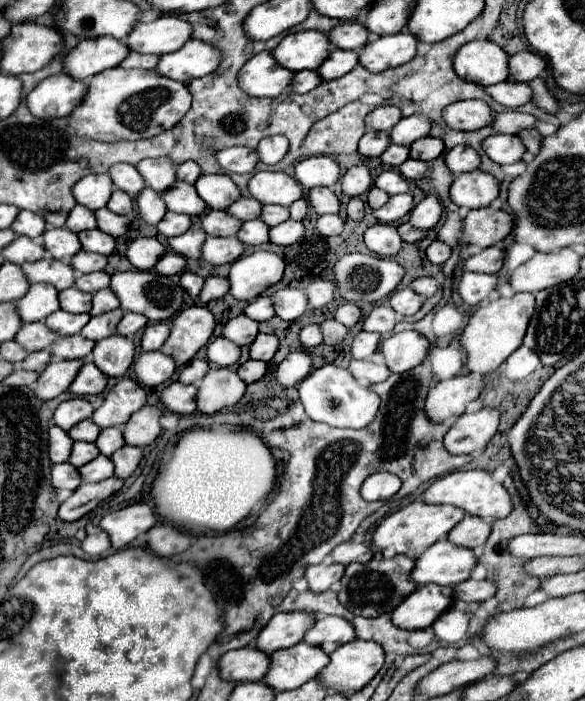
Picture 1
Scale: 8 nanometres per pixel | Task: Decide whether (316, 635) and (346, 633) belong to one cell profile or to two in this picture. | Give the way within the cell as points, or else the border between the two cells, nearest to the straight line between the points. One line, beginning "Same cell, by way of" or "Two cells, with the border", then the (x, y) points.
Same cell, by way of (331, 630)

